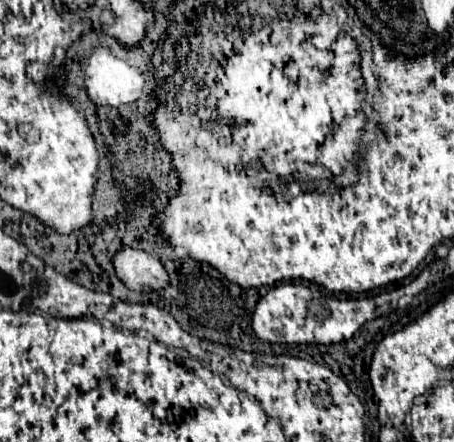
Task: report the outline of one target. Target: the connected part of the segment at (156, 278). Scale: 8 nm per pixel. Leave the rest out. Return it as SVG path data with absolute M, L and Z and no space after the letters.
M123 247L115 255L115 271L119 279L133 291L161 291L171 283L159 259L131 247Z

